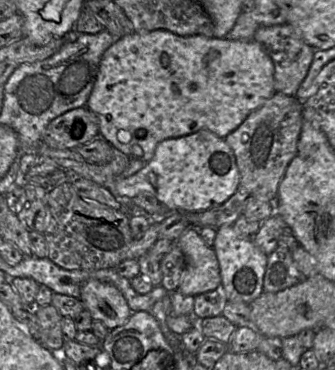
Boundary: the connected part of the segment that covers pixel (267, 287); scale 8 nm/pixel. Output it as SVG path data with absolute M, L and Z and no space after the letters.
M286 245L278 247L268 255L264 274L263 292L279 292L305 281L306 277L298 270Z

